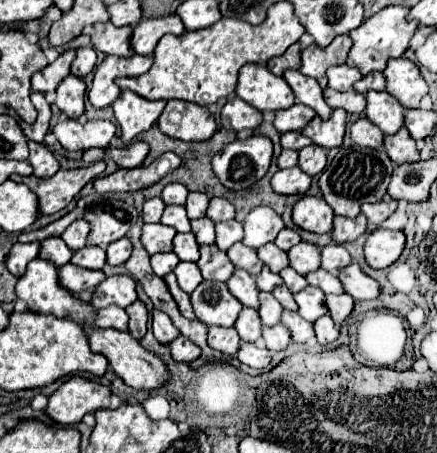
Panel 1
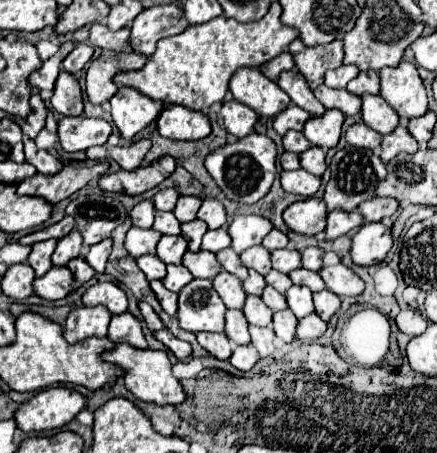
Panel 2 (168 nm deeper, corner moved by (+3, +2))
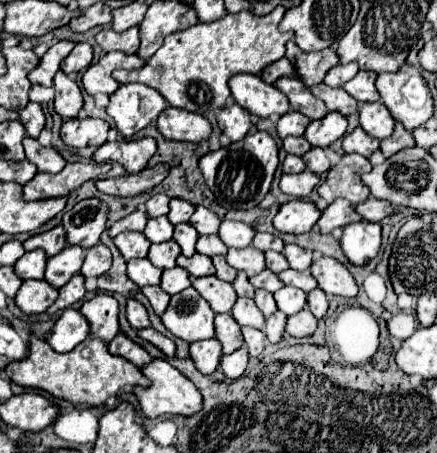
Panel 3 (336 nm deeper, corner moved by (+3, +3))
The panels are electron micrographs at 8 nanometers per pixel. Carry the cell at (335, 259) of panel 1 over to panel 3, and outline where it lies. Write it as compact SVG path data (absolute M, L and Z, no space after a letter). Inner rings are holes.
M286 244L284 256L290 262L290 268L300 270L300 272L308 270L312 266L312 262L314 262L314 252L308 250L308 248L300 248L296 244Z

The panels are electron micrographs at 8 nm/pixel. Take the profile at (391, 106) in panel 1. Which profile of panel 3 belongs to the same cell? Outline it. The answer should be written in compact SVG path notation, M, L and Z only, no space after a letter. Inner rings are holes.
M364 102L360 106L360 126L370 136L382 140L394 132L394 120L382 102Z

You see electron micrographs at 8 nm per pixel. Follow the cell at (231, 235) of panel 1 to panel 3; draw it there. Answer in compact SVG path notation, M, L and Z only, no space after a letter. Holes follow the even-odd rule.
M210 234L210 236L200 236L198 238L196 252L206 254L206 256L216 256L216 254L226 254L228 246L220 240L218 234Z

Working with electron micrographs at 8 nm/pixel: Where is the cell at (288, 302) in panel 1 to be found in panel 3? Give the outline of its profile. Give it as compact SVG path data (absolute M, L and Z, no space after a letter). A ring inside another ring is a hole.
M256 290L254 302L256 302L256 306L260 308L260 312L262 312L266 318L272 316L272 314L278 310L276 300L274 300L274 296L272 296L268 290Z

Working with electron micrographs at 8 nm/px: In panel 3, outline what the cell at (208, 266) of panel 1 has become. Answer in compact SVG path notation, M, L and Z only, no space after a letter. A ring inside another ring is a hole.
M180 254L176 262L178 262L178 266L186 268L192 278L200 278L200 276L210 276L210 274L214 274L214 264L212 264L212 260L210 260L208 256L204 256L204 254L194 254L194 256L190 256L190 258L186 258L184 254Z

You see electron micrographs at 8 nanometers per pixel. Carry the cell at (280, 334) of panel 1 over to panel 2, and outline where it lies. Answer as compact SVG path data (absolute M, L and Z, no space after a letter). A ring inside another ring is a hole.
M248 327L250 337L252 337L252 345L256 347L256 351L260 353L260 357L268 357L274 351L274 331L272 327Z

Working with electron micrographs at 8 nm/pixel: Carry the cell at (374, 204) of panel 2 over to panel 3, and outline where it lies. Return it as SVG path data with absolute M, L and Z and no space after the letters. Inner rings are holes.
M370 196L366 202L362 202L362 204L356 206L356 212L358 212L364 220L380 222L382 218L386 218L386 216L392 214L392 204L386 202L386 200L378 200L378 198Z

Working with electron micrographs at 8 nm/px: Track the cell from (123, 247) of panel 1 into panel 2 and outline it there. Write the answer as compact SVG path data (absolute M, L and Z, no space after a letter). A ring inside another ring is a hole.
M104 239L96 245L92 245L92 249L84 255L86 263L92 265L92 269L96 273L104 273L104 267L106 267L106 261L110 257L110 251L112 251L112 241L110 239Z

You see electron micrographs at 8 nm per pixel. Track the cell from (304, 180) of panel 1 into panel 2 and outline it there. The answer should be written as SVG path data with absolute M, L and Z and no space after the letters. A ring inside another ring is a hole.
M304 169L282 171L280 183L286 193L294 193L294 195L302 195L302 197L312 197L320 189L320 177L304 171Z

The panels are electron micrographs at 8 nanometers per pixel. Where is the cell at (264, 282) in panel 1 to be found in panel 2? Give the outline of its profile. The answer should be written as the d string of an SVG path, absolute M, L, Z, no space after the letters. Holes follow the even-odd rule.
M250 271L248 279L242 283L242 287L244 287L244 291L246 291L248 295L260 295L260 293L264 291L264 287L266 287L266 281L264 281L264 277L262 277L260 273Z

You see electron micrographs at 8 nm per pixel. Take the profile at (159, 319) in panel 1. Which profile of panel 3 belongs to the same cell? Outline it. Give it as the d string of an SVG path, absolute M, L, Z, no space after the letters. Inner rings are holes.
M134 298L126 302L126 316L128 316L128 322L132 324L132 328L136 328L136 330L142 330L142 328L150 326L150 318L148 318L146 306L140 304Z

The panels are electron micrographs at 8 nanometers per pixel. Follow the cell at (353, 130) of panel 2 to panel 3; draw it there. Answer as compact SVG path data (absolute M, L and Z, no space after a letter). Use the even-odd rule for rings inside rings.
M360 126L354 128L350 134L344 136L344 152L356 152L356 154L362 154L364 158L370 158L372 152L376 152L380 148L380 140L378 138L372 138L368 136Z

